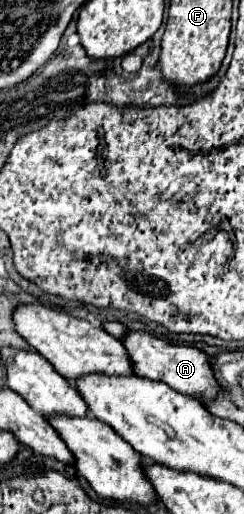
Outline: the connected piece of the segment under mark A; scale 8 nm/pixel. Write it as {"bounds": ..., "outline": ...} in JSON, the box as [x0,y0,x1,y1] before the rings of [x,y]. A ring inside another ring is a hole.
{"bounds":[121,330,221,400],"outline":[[[127,330],[125,336],[121,338],[121,342],[123,342],[125,350],[129,352],[133,374],[151,378],[151,380],[161,380],[161,382],[169,384],[173,390],[195,396],[199,400],[211,400],[219,394],[221,388],[217,386],[217,380],[213,376],[209,356],[205,352],[201,352],[199,348],[175,346],[175,344],[169,344],[169,342],[155,338],[141,330]]]}

